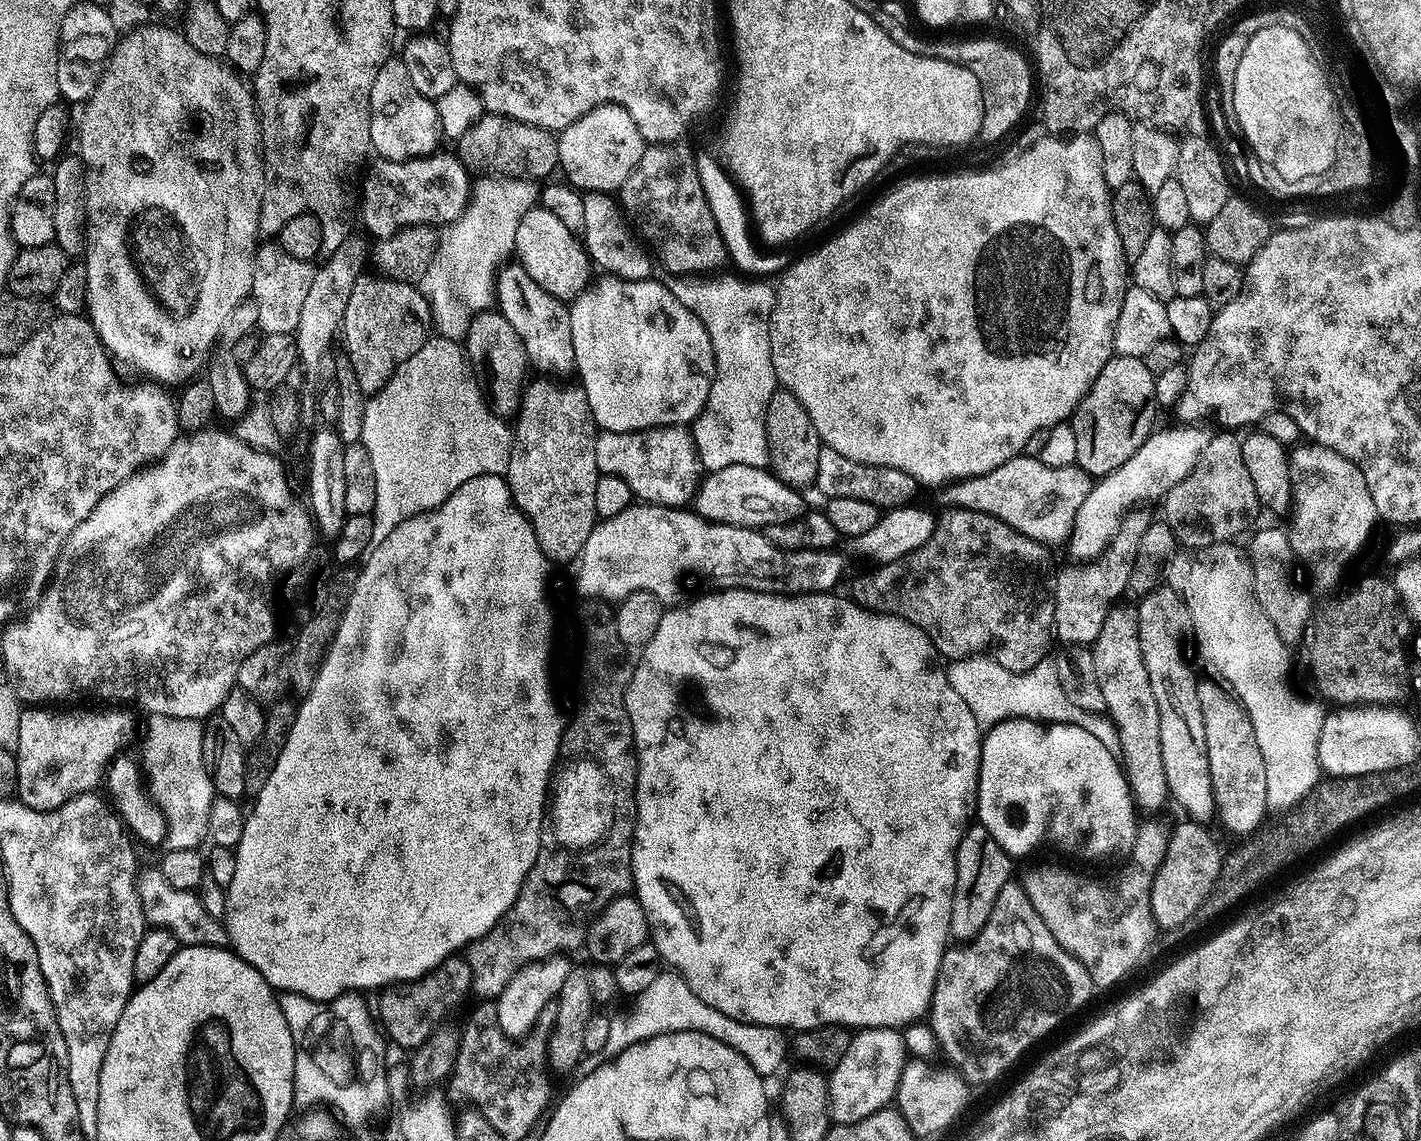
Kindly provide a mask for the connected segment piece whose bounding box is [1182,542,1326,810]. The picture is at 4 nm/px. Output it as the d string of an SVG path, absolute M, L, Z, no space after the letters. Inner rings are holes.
M1222 543L1206 546L1195 553L1192 565L1188 568L1188 581L1182 587L1182 595L1188 601L1188 609L1192 615L1192 632L1194 633L1194 644L1200 647L1200 652L1208 656L1213 652L1216 655L1216 668L1220 671L1220 676L1229 684L1231 695L1239 700L1240 705L1248 712L1248 718L1252 723L1254 738L1258 742L1258 750L1262 750L1262 762L1266 762L1266 802L1272 810L1291 810L1301 801L1306 799L1322 780L1320 763L1318 762L1318 734L1322 734L1322 722L1326 715L1326 708L1323 703L1315 704L1312 700L1303 700L1294 689L1288 685L1288 648L1284 645L1284 640L1280 637L1280 632L1276 629L1274 621L1268 617L1269 609L1262 603L1261 598L1255 592L1255 578L1252 573L1252 566L1247 551L1243 547L1239 548L1239 543Z

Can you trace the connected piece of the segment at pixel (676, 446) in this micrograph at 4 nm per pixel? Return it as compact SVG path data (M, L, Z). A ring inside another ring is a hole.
M684 426L646 428L643 432L601 431L594 442L594 458L600 473L622 478L637 501L662 504L665 508L687 505L695 497L702 479L696 444L691 431Z

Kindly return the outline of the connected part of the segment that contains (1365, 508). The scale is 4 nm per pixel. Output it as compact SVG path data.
M1300 442L1291 449L1290 463L1288 466L1288 473L1292 479L1292 495L1294 499L1294 513L1296 518L1290 527L1290 539L1292 541L1292 551L1297 557L1304 559L1304 564L1308 567L1308 572L1312 575L1312 580L1316 584L1321 584L1322 587L1328 588L1340 575L1344 572L1344 567L1359 554L1364 548L1364 543L1368 540L1368 535L1372 532L1372 527L1378 524L1378 517L1376 515L1376 507L1374 506L1374 498L1370 498L1370 486L1366 486L1366 478L1362 478L1362 470L1358 470L1358 466L1350 459L1343 456L1338 450L1330 450L1326 446L1317 444L1315 442Z

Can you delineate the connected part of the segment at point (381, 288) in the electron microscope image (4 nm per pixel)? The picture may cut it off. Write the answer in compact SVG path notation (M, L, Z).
M362 274L354 282L339 331L344 336L343 355L354 368L354 378L358 378L358 386L365 394L379 392L397 366L423 346L434 328L428 298L415 283L375 275Z

